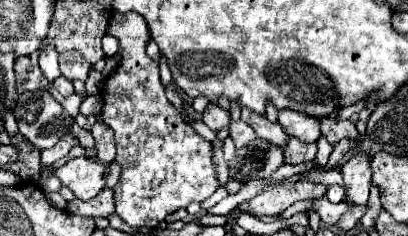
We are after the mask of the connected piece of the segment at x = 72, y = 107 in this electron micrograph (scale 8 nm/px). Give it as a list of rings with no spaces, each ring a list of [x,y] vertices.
[[[49,87],[47,89],[55,99],[62,105],[62,107],[73,117],[75,118],[79,114],[79,108],[82,103],[82,98],[80,95],[74,93],[74,96],[63,97],[59,95],[59,91],[57,89],[53,89],[53,87]]]

